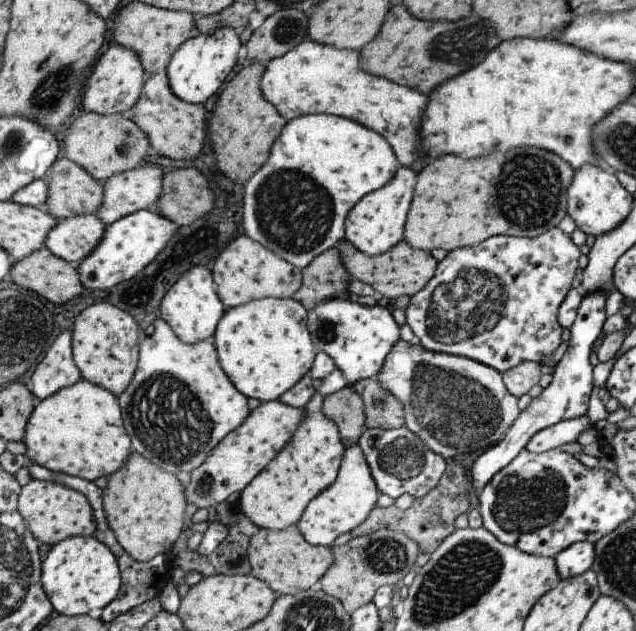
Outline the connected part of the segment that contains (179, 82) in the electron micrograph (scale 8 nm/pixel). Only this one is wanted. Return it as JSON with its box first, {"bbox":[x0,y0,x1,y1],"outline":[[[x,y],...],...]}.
{"bbox":[165,27,241,104],"outline":[[[218,27],[207,35],[196,33],[181,43],[168,59],[165,73],[167,85],[181,101],[190,104],[203,104],[215,95],[233,69],[237,61],[237,51],[241,43],[238,31],[230,27]]]}

